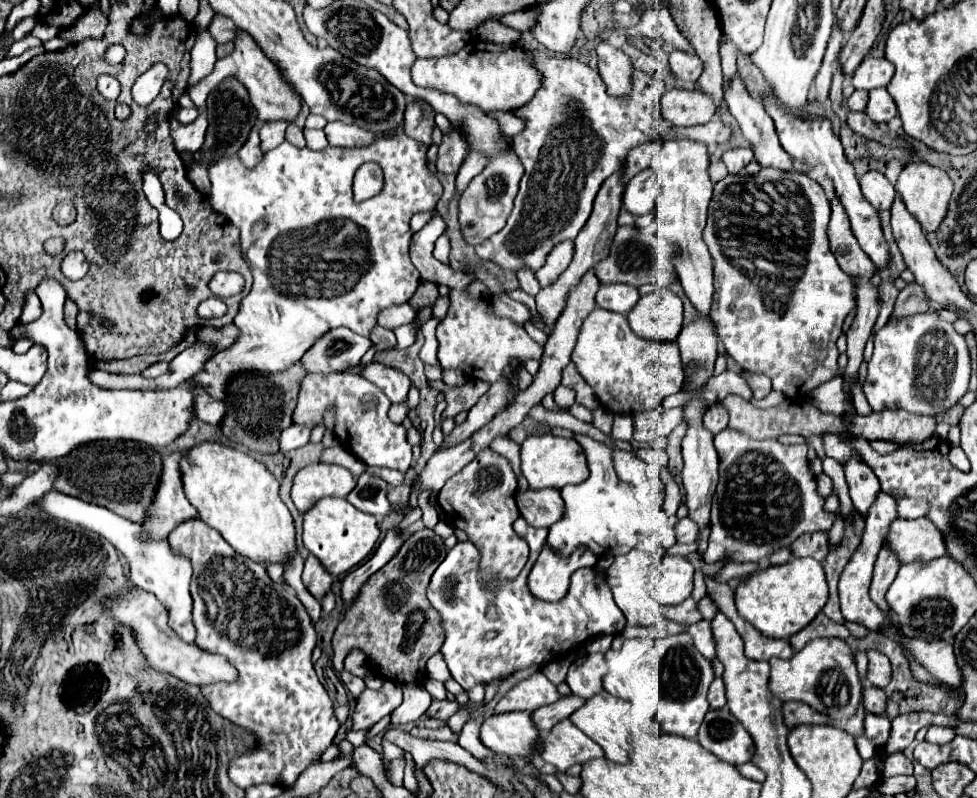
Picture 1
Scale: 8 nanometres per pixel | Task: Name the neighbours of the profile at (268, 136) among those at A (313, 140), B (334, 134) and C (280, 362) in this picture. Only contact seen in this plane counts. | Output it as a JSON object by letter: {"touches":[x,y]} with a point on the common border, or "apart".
{"A":"apart","B":"apart","C":{"touches":[273,148]}}

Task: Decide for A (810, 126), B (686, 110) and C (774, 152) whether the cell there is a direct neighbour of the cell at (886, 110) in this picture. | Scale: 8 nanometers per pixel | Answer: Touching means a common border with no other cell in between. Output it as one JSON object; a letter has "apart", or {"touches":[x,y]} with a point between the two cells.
{"A":"apart","B":"apart","C":"apart"}

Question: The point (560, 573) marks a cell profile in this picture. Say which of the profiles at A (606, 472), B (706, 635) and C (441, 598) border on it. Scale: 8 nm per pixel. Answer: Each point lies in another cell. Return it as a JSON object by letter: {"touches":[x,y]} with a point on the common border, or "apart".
{"A":{"touches":[572,552]},"B":"apart","C":{"touches":[568,586]}}

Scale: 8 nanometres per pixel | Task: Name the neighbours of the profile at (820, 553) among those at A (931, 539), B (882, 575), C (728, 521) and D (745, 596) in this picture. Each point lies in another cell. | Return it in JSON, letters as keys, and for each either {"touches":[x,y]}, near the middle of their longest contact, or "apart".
{"A":"apart","B":"apart","C":{"touches":[807,533]},"D":{"touches":[811,558]}}

